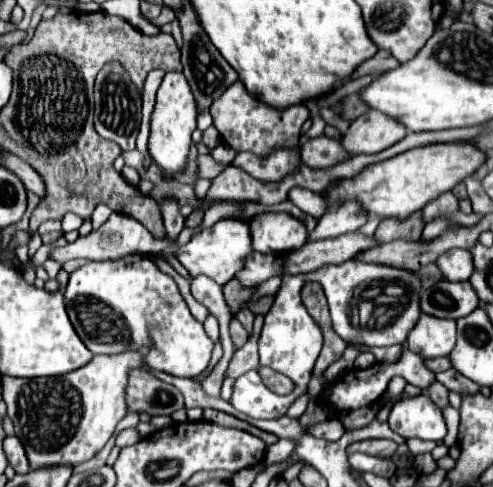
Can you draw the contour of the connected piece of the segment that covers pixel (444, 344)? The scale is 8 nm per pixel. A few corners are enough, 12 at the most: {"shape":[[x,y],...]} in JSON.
{"shape":[[422,314],[406,346],[422,358],[448,356],[456,322]]}

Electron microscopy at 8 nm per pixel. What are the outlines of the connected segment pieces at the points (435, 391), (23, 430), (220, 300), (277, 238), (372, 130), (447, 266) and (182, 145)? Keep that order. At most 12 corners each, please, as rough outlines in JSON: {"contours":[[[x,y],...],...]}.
{"contours":[[[434,382],[426,392],[438,408],[448,406],[448,390]],[[146,352],[58,378],[2,374],[30,468],[94,458]],[[206,276],[192,280],[192,296],[219,322],[220,340],[230,338],[232,319],[222,286]],[[286,212],[246,220],[252,248],[292,252],[308,232]],[[368,110],[350,124],[350,156],[376,154],[400,142],[400,120]],[[462,248],[438,258],[444,278],[464,282],[474,272],[472,254]],[[166,72],[150,116],[148,152],[172,180],[198,110],[182,72]]]}

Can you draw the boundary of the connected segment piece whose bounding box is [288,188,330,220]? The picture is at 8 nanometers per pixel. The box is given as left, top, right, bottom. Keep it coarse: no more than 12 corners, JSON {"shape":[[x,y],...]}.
{"shape":[[292,188],[290,198],[302,212],[316,220],[330,208],[322,196]]}

